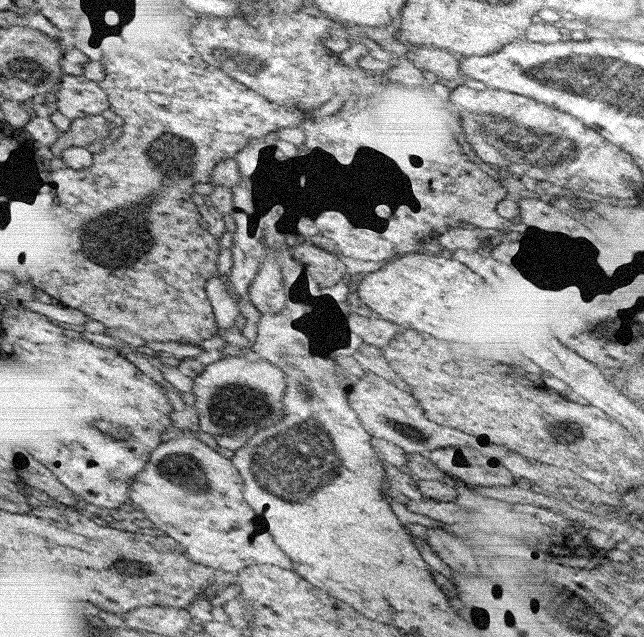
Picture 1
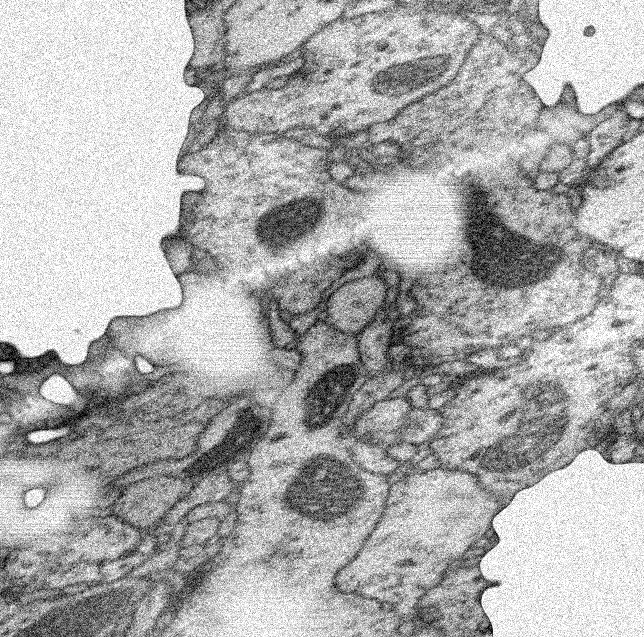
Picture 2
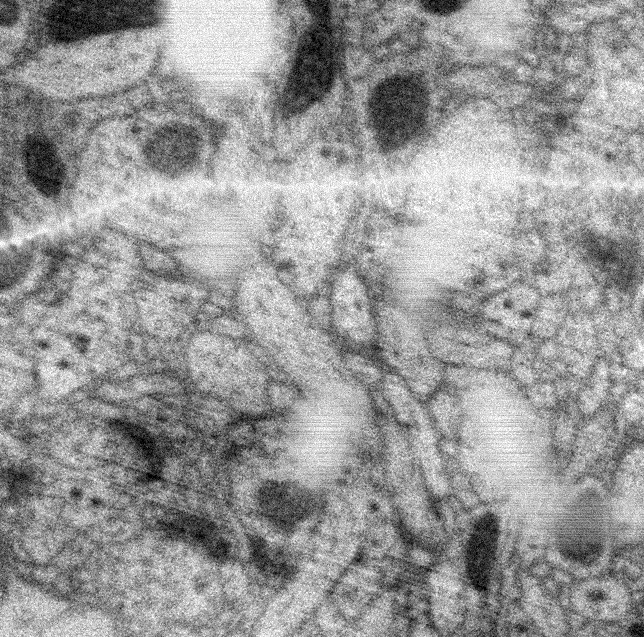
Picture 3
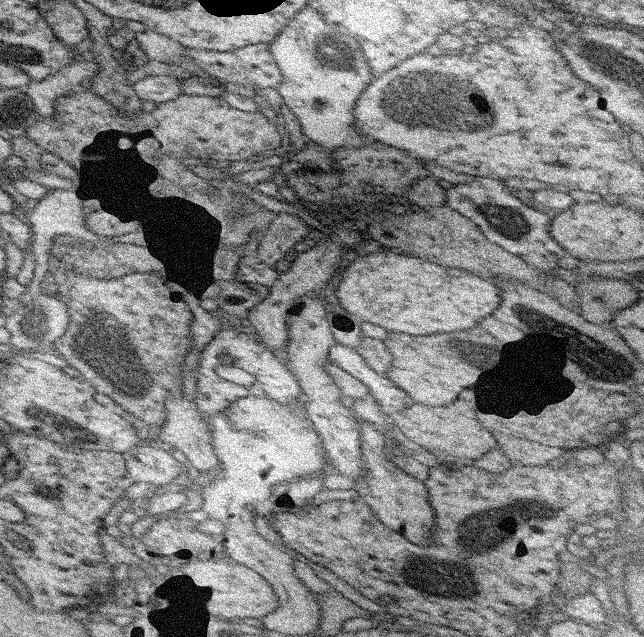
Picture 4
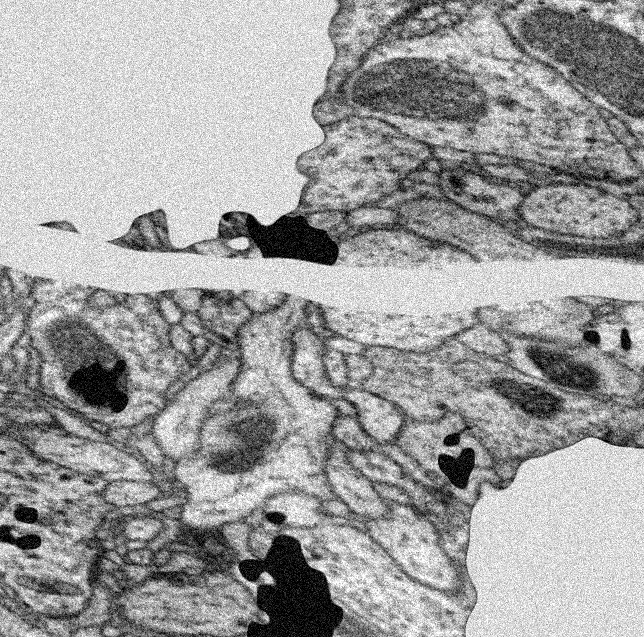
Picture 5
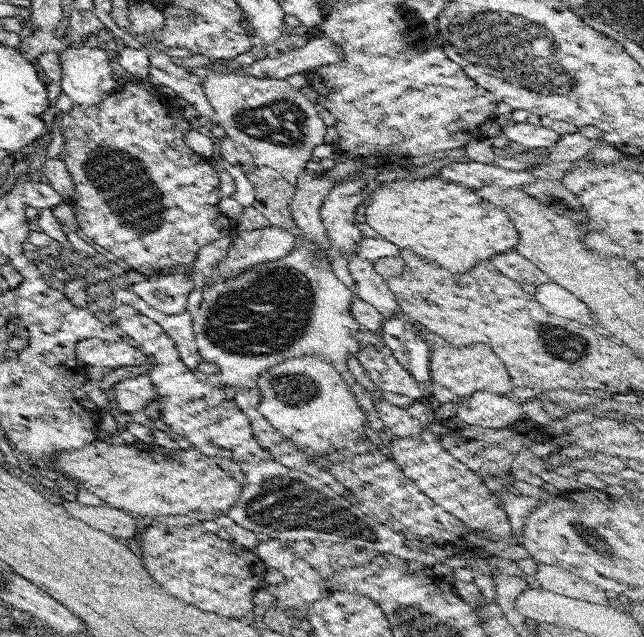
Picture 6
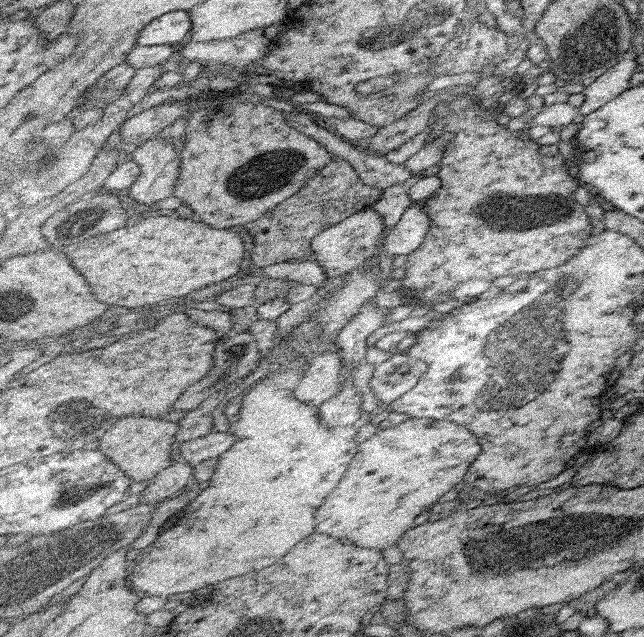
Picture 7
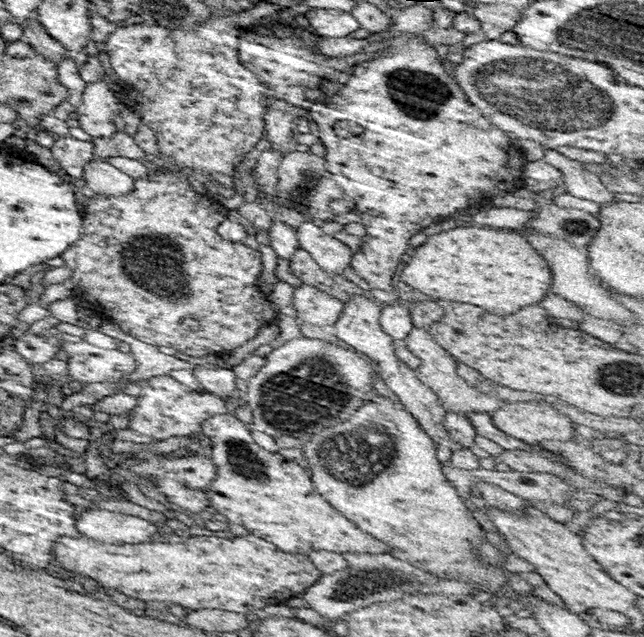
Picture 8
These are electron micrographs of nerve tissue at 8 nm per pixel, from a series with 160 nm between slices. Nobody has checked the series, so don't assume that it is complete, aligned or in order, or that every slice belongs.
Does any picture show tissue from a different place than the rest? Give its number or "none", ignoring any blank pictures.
3

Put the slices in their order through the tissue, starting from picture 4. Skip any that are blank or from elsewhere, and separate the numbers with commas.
4, 5, 6, 8, 1, 2, 7

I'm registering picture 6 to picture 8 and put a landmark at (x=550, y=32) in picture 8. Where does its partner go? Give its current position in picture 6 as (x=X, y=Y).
(x=555, y=0)

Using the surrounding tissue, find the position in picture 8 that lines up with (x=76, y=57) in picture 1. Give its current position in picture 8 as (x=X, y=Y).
(x=97, y=74)

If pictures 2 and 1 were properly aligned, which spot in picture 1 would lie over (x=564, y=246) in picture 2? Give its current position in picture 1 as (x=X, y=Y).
(x=63, y=221)

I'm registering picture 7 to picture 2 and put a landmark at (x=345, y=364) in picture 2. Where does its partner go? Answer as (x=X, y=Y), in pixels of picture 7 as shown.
(x=337, y=306)

